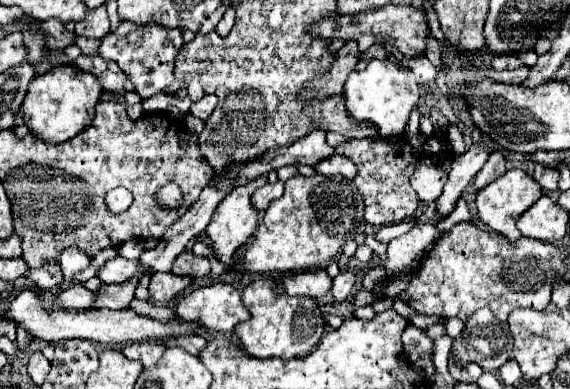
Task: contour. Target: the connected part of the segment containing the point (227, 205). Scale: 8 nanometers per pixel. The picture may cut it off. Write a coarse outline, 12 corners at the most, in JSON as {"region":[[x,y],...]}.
{"region":[[266,176],[234,188],[204,234],[216,260],[232,264],[258,226],[250,196]]}

